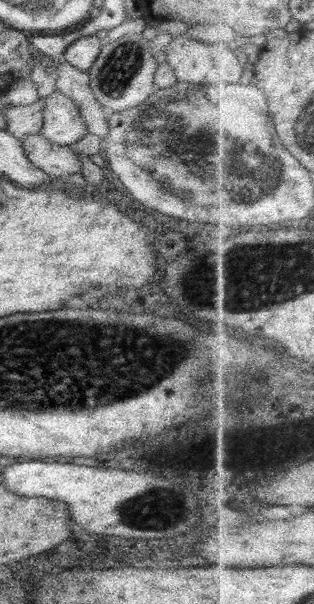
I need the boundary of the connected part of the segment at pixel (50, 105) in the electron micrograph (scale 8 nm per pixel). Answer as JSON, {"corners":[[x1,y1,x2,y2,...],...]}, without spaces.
{"corners":[[59,91,43,101,42,127,38,135,61,146,73,146,86,133,79,109]]}

